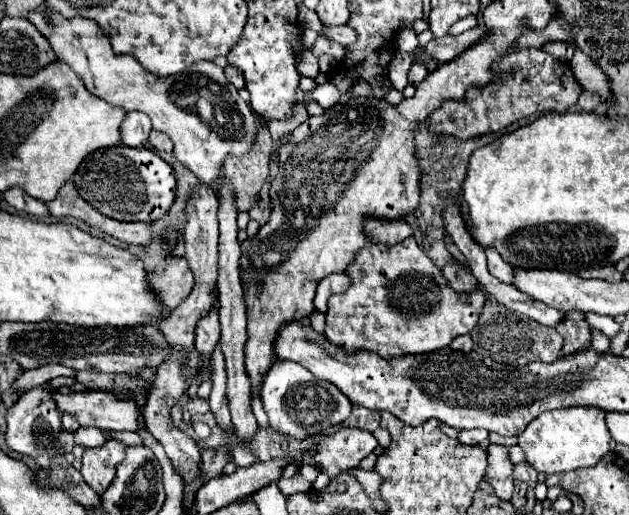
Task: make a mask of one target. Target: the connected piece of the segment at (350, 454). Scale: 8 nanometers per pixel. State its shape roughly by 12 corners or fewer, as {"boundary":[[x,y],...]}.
{"boundary":[[357,427],[323,435],[301,461],[337,477],[359,467],[377,439]]}

